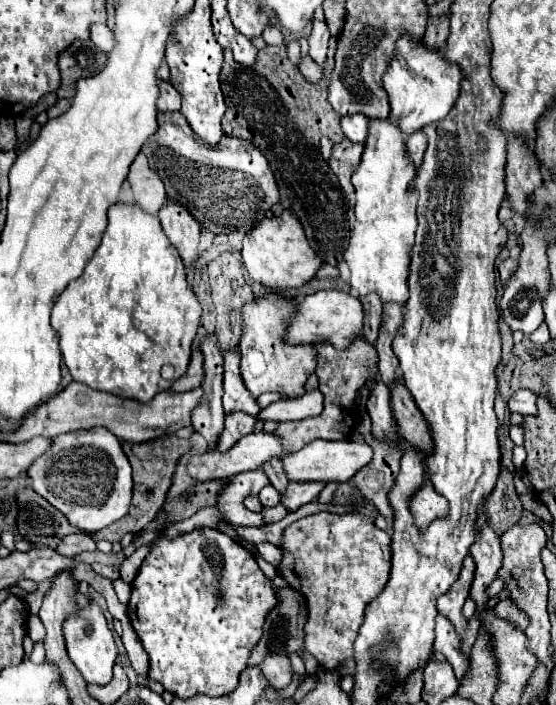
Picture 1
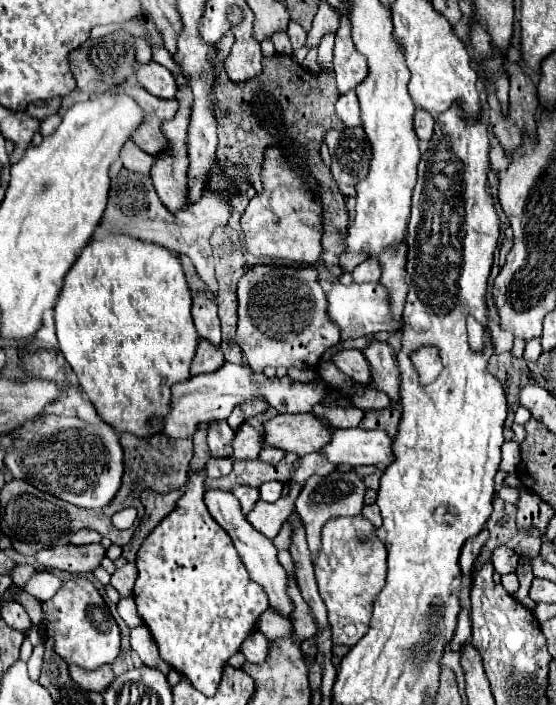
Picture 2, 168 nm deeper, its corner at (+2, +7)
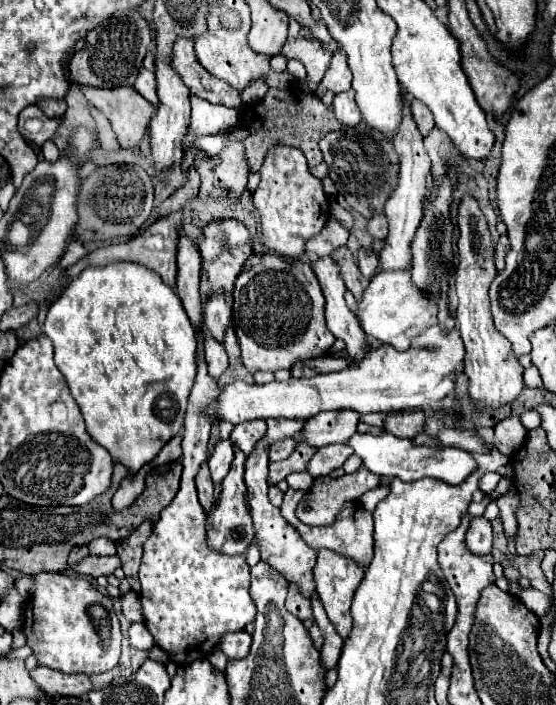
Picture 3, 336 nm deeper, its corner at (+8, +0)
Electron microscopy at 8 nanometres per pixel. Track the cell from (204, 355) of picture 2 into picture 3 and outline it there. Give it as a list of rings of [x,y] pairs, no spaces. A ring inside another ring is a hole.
[[[211,335],[205,337],[205,361],[207,361],[207,367],[209,367],[209,375],[215,377],[215,379],[217,379],[217,377],[227,369],[227,365],[229,365],[227,353],[225,353],[223,345],[221,345],[219,341],[215,341]]]

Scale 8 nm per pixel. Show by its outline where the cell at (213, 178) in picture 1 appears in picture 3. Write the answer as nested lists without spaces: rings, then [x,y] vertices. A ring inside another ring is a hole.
[[[79,85],[91,105],[95,105],[111,123],[121,147],[133,149],[145,135],[155,107],[149,105],[133,87],[95,89]]]

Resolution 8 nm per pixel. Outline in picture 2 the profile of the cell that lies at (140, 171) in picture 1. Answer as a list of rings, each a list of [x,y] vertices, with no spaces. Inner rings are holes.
[[[129,140],[123,150],[121,150],[121,160],[123,160],[123,166],[129,168],[131,172],[137,172],[137,174],[143,174],[143,176],[149,176],[151,172],[151,166],[153,166],[153,158],[143,152],[133,140]]]

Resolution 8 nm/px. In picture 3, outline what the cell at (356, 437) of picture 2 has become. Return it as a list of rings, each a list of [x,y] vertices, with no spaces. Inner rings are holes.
[[[355,433],[347,443],[363,459],[363,465],[369,471],[389,479],[397,477],[401,481],[417,481],[421,477],[435,477],[449,485],[461,485],[463,479],[467,479],[477,469],[475,459],[465,449],[459,449],[459,447],[433,449],[429,445],[411,445],[411,439],[401,439],[391,433],[381,433],[381,435]]]

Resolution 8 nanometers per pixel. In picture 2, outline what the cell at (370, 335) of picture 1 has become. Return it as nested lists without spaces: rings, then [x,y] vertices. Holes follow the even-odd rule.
[[[367,260],[361,262],[351,274],[353,274],[353,282],[379,282],[381,266],[377,260]]]

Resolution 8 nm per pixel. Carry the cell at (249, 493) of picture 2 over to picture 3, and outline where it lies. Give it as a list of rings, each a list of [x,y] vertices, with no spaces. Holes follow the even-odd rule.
[[[233,445],[235,449],[235,459],[233,459],[233,465],[227,473],[227,477],[223,479],[221,487],[221,495],[219,495],[219,501],[213,505],[211,513],[207,513],[207,545],[209,549],[213,551],[219,551],[223,555],[241,555],[241,553],[247,553],[249,545],[253,543],[255,539],[255,531],[253,531],[253,523],[251,523],[251,515],[243,503],[243,497],[247,493],[245,489],[245,481],[243,481],[243,465],[245,465],[245,453]]]

